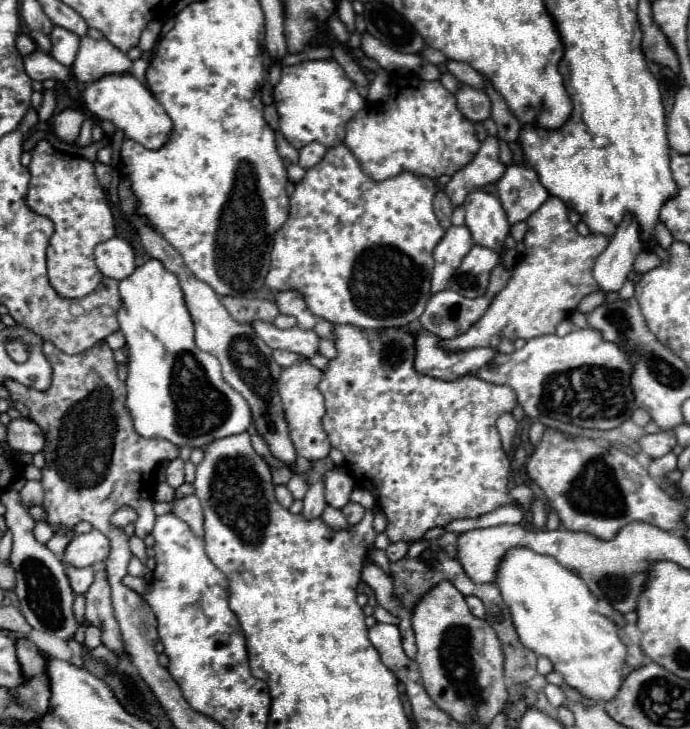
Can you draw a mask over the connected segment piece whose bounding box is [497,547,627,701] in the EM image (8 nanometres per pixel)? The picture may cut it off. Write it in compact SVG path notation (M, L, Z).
M517 547L503 557L497 573L497 585L501 589L503 601L509 605L513 625L515 629L519 629L517 635L521 637L521 643L533 653L547 657L553 663L553 669L563 675L569 687L577 689L591 701L611 701L619 693L623 683L627 647L617 635L615 623L595 611L597 599L589 593L589 587L585 585L585 581L581 581L581 577L557 565L557 561L553 561L553 557L549 555L539 555L531 549Z

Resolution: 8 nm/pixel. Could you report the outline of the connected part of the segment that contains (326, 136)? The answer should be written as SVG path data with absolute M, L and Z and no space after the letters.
M305 61L281 69L281 81L273 95L279 113L279 129L295 149L311 141L321 141L327 147L343 143L345 123L365 107L365 99L357 93L337 61Z

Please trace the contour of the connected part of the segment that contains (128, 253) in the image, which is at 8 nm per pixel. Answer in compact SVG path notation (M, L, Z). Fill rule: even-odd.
M113 237L95 247L95 263L105 277L121 281L135 271L135 253L125 239Z

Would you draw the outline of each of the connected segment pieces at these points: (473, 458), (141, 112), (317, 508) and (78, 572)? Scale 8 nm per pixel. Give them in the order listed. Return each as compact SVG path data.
M335 325L333 343L337 357L329 361L319 381L325 397L323 429L335 449L345 455L347 469L353 479L373 491L377 507L387 517L387 537L391 543L421 541L423 535L439 525L455 519L481 517L501 505L521 503L529 509L533 493L529 487L507 491L509 457L501 447L495 421L511 413L517 395L507 385L497 385L475 377L461 375L455 381L443 381L423 375L415 369L415 333L407 329L359 329L353 325Z
M131 73L105 75L99 81L87 85L87 89L83 91L83 103L91 115L111 121L117 129L121 129L125 133L127 139L133 139L151 151L161 149L169 141L169 135L173 131L173 127L171 127L173 121L165 113L161 103Z
M317 481L309 487L305 499L303 499L303 511L301 515L311 521L311 519L317 519L321 515L325 507L325 497L323 497L323 481Z
M67 567L67 575L75 593L87 593L89 585L93 583L93 569L91 567Z

